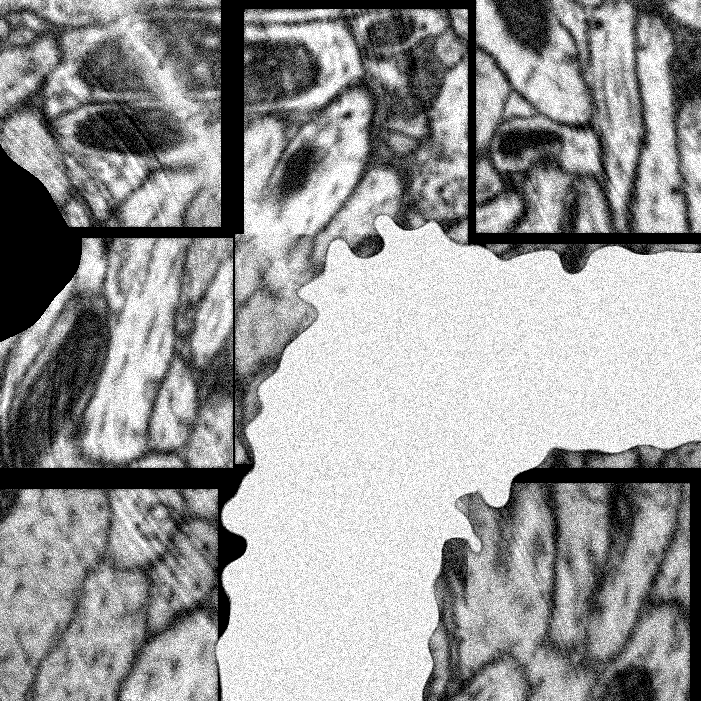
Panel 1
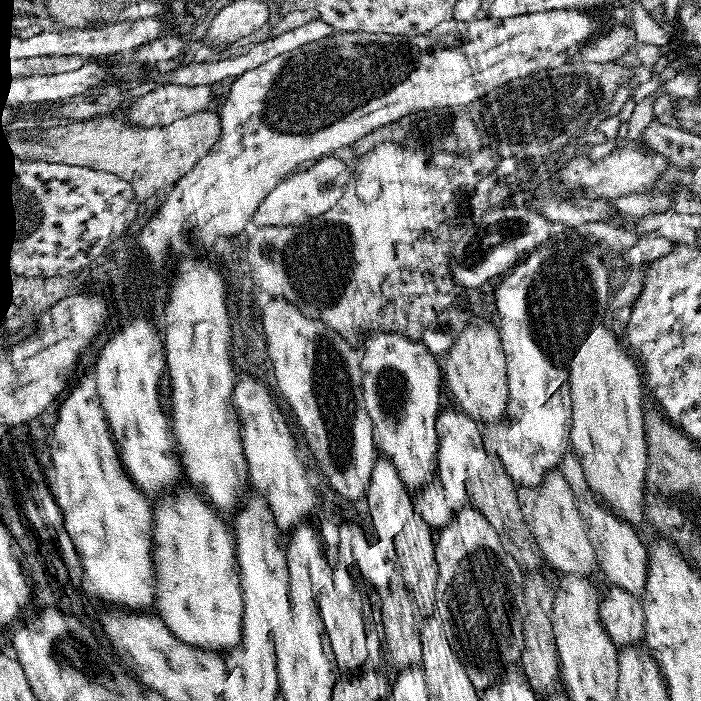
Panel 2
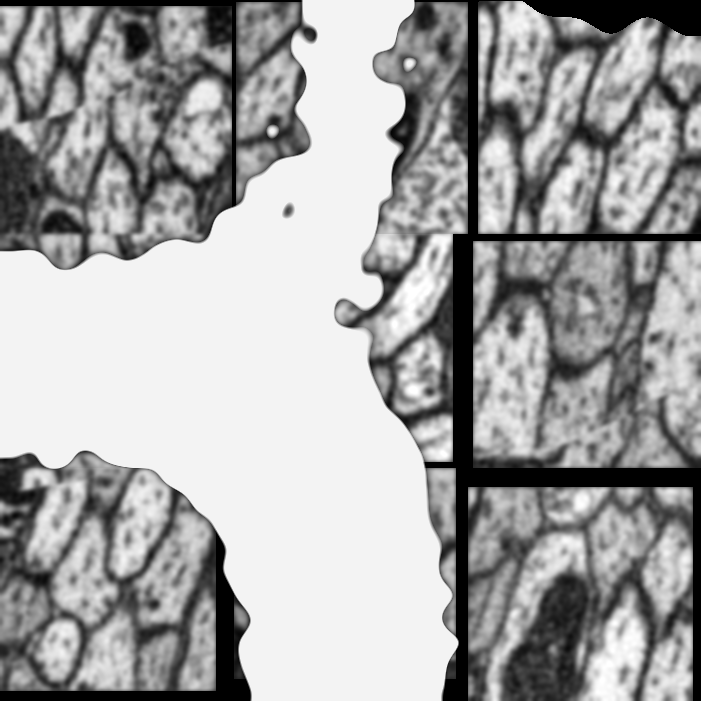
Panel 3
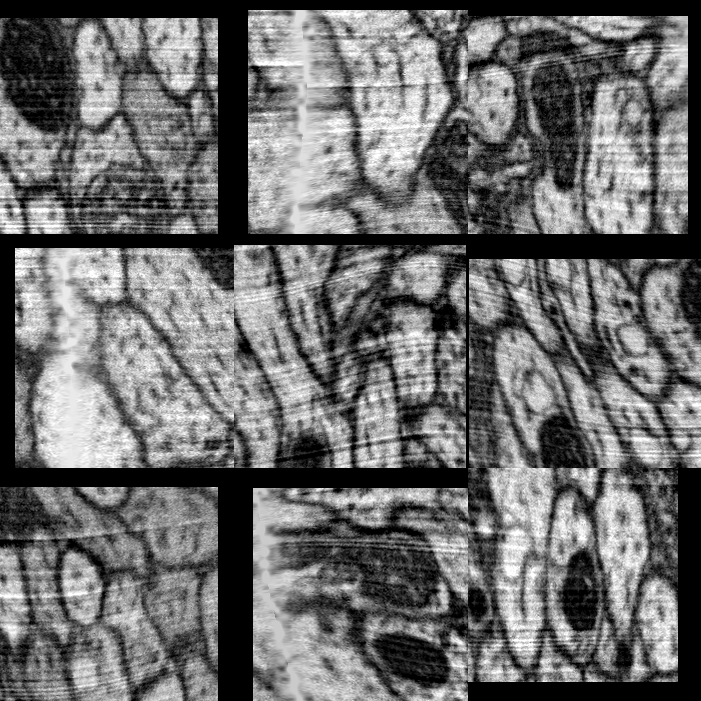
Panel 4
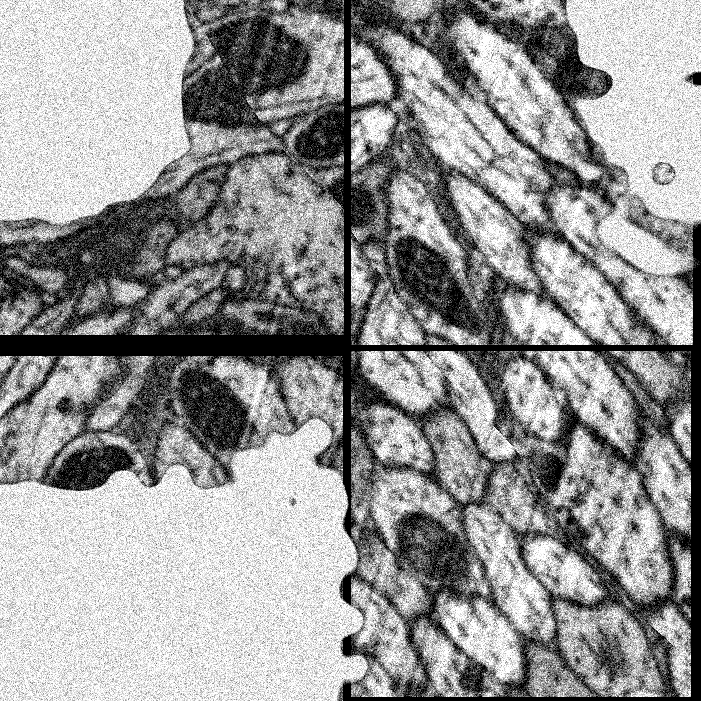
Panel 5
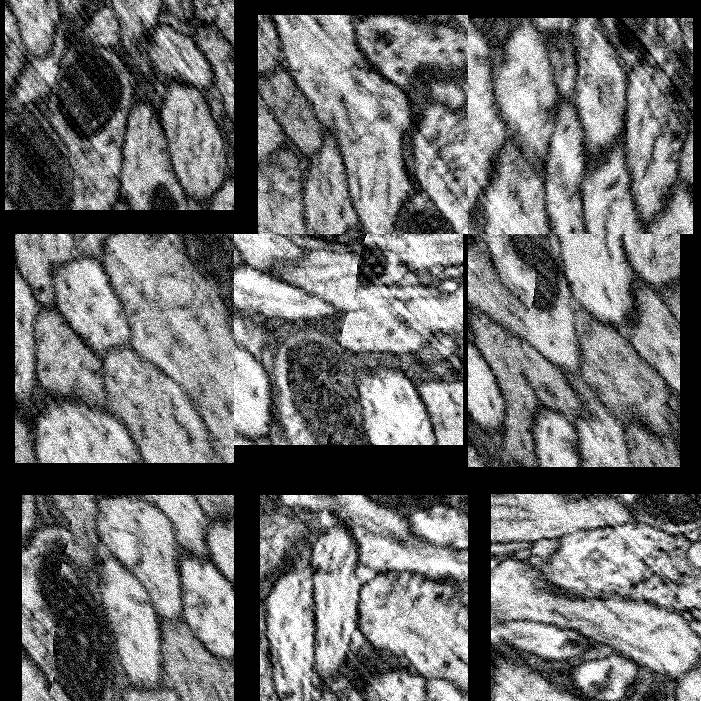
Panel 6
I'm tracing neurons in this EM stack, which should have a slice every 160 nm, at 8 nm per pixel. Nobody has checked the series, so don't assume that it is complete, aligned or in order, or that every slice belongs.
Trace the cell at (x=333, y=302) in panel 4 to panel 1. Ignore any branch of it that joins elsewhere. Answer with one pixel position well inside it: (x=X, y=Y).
(x=570, y=15)

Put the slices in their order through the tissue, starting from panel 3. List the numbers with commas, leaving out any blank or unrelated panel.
3, 6, 4, 1, 5, 2

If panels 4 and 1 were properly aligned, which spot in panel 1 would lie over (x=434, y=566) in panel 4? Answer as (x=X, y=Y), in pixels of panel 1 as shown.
(x=78, y=56)

